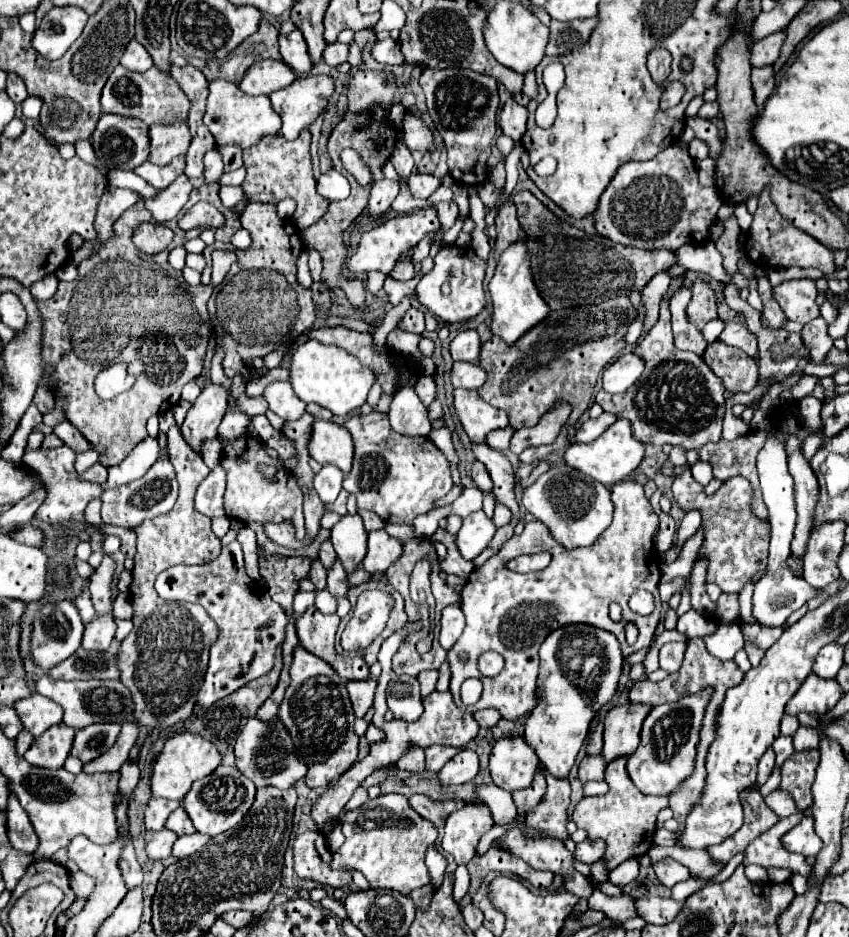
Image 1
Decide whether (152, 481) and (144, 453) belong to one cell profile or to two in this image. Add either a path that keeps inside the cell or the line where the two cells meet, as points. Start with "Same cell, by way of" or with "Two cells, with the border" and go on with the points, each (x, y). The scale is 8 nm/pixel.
Two cells, with the border (104, 490), (124, 486), (133, 480), (139, 479), (144, 473), (147, 473), (147, 470), (164, 453)

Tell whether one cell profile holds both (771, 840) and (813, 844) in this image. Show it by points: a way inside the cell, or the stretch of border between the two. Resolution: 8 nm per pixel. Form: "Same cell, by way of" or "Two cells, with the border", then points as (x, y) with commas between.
Two cells, with the border (806, 857), (802, 854), (785, 850), (781, 838), (792, 827), (801, 822), (802, 817), (805, 817), (808, 813)

